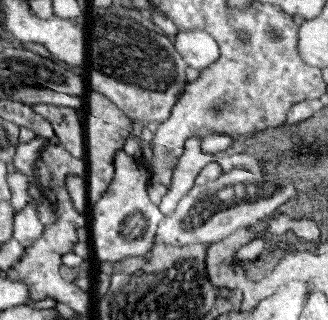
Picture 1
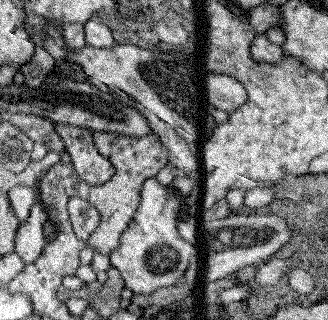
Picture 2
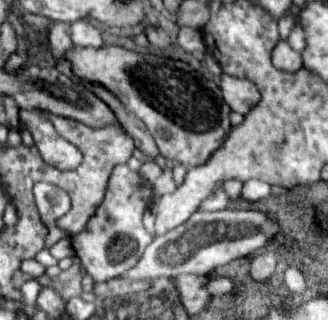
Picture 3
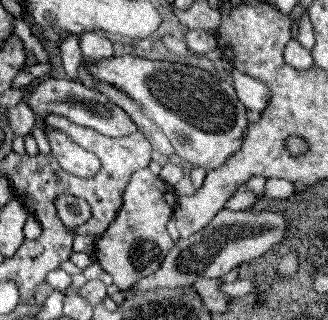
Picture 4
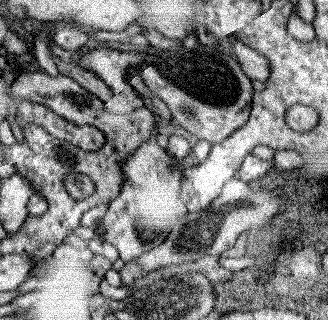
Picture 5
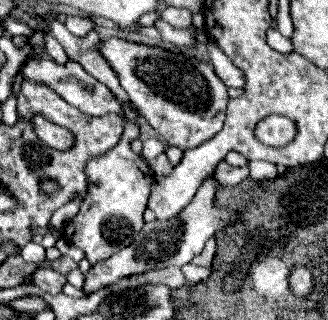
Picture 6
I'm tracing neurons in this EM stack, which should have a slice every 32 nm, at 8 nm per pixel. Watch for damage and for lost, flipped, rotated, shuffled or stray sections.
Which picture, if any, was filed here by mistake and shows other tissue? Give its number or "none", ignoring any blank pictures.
none

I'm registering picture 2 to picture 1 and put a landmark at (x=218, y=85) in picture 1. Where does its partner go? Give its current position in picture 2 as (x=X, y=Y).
(x=248, y=131)

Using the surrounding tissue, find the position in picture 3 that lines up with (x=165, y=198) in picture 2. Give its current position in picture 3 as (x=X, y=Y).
(x=134, y=187)

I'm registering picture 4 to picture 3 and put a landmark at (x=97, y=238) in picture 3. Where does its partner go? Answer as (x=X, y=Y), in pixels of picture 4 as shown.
(x=120, y=245)

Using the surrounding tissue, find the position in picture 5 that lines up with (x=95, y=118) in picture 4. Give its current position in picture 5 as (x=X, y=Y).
(x=69, y=109)

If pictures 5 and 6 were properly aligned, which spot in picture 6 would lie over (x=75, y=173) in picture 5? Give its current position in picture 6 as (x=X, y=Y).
(x=45, y=174)

